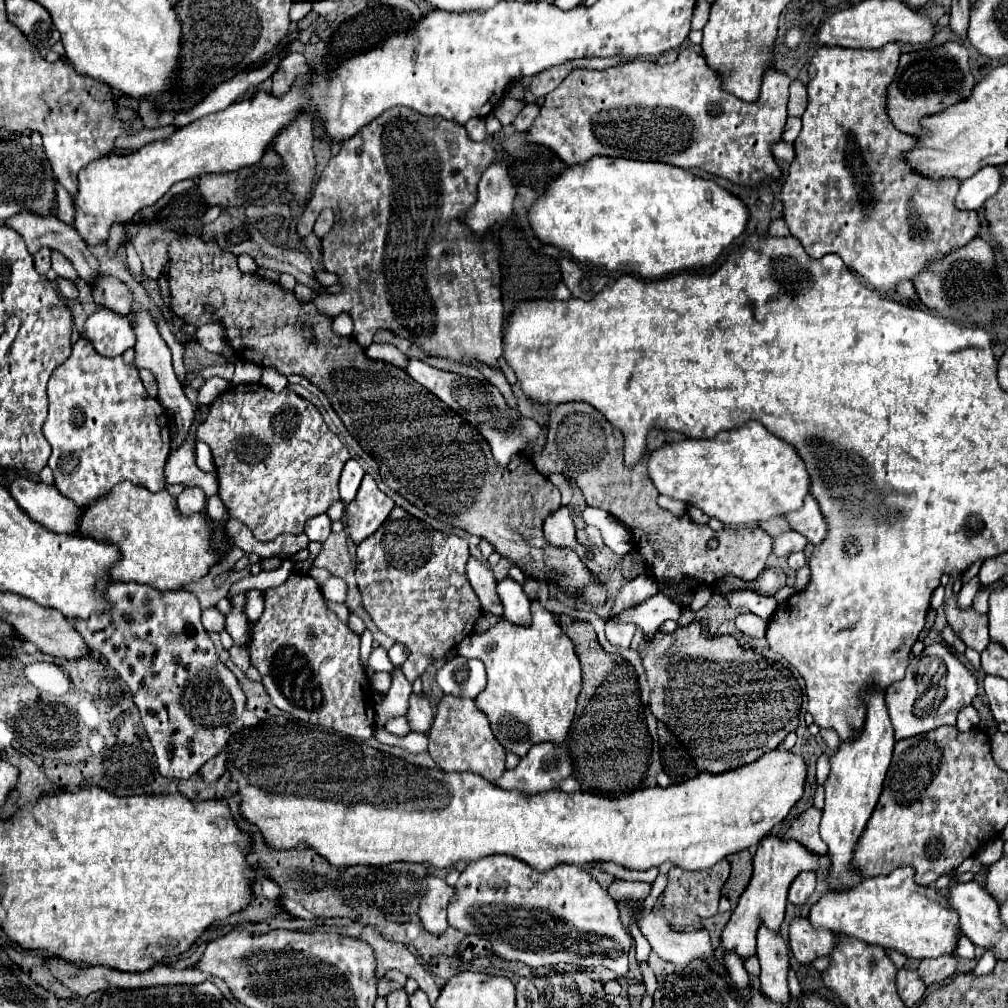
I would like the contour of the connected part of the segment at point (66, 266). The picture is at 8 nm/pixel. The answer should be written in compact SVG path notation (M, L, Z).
M51 250L51 260L53 260L53 270L55 270L61 278L71 280L71 282L75 282L75 280L79 278L77 272L75 272L75 268L73 268L73 264L71 264L61 252L53 252L53 250Z

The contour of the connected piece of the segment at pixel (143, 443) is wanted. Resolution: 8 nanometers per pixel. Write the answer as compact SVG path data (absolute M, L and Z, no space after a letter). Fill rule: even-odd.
M79 338L67 362L63 362L51 374L47 396L49 414L43 424L43 434L53 448L49 468L55 476L55 488L63 496L71 498L79 506L87 506L123 480L129 480L151 492L165 488L163 466L171 452L169 420L159 400L147 394L135 366L125 364L123 358L105 358L97 354L85 338Z

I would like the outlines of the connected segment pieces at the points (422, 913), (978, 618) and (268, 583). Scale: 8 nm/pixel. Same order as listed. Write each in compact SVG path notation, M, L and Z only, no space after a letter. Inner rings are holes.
M429 876L427 892L423 894L419 906L419 920L427 932L445 932L449 928L447 904L451 894L453 888L445 880L437 876Z
M951 596L945 602L945 616L949 626L959 634L959 638L965 642L967 648L975 648L977 652L983 652L989 646L989 632L987 632L987 616L975 614L973 608L967 612L959 612L959 606L955 604L955 596Z
M283 560L283 564L277 568L277 570L271 570L271 572L259 572L257 576L249 574L245 578L241 578L239 582L235 582L229 590L231 596L239 594L239 592L245 592L249 588L261 588L261 590L267 590L267 588L273 588L273 586L279 586L283 584L283 580L287 580L287 576L291 574L293 570L293 564L289 560Z

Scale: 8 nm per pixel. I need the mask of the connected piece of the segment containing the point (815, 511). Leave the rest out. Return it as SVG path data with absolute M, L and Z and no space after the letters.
M811 494L803 502L803 508L799 508L799 512L789 512L785 520L791 526L791 530L803 534L813 544L819 544L827 534L825 518L819 510L819 504L813 500Z

